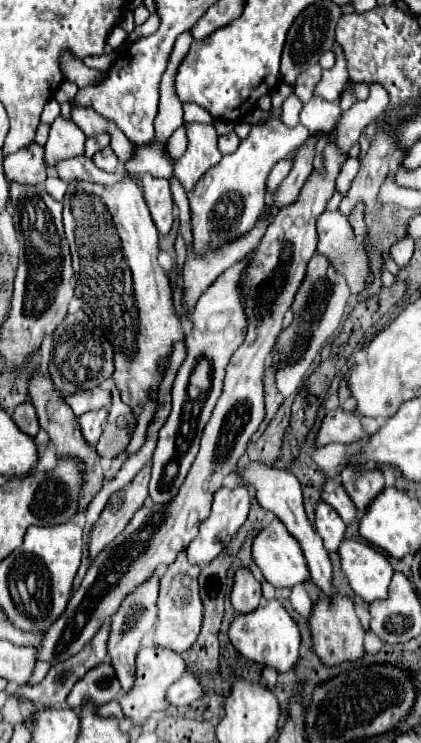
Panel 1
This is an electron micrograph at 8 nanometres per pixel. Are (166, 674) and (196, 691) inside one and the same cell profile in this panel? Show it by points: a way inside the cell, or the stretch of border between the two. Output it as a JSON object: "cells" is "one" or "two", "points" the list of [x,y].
{"cells":"two","points":[[171,709],[169,703],[166,702],[165,693],[186,671]]}

